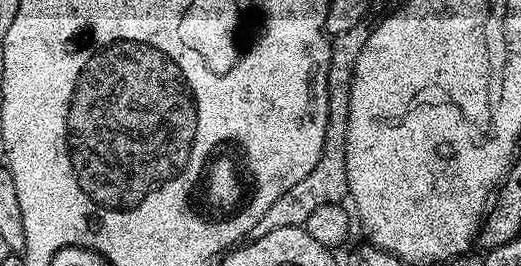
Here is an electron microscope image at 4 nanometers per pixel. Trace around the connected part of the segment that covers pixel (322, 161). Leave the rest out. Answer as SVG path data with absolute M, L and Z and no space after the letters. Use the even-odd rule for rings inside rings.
M366 23L353 26L353 30L345 30L345 34L334 37L330 41L329 74L327 75L327 93L329 94L329 118L327 119L327 144L323 147L321 158L317 158L317 166L306 178L301 178L297 186L285 190L265 214L261 214L261 222L253 226L250 239L265 238L273 230L282 228L302 228L308 218L318 208L326 204L343 204L349 196L349 178L345 158L347 157L347 119L349 118L349 94L353 82L353 70L357 62L357 54L361 54L361 46L369 38L371 28Z

